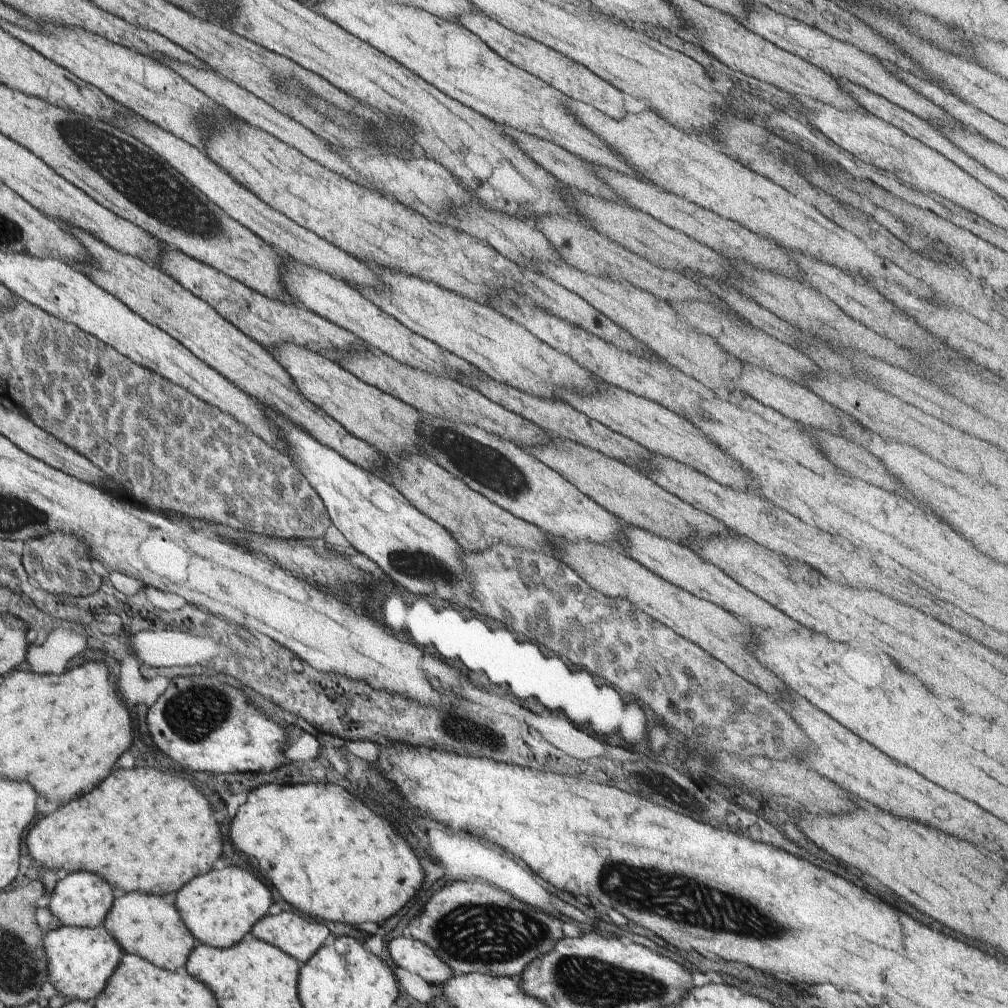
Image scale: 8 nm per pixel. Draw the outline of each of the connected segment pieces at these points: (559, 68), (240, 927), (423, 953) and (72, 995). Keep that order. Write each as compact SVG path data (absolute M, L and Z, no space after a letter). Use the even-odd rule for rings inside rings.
M482 12L462 15L459 17L459 22L470 32L479 36L496 54L508 59L508 62L523 71L547 82L568 98L593 106L600 110L601 113L607 114L610 118L616 120L623 119L628 114L626 108L624 108L624 94L622 94L622 91L602 80L587 66L581 65L575 59L568 58L565 54L552 50L552 47L544 46L544 43L536 42L536 39L516 34L516 31L502 26L488 15L482 14Z
M218 866L210 872L188 881L177 892L176 908L187 929L198 944L227 949L239 943L251 932L258 920L269 914L272 894L266 884L252 872L236 866Z
M408 934L391 940L388 952L398 966L417 974L437 989L454 975L453 970L429 946Z
M64 927L47 932L44 936L49 982L58 995L70 1001L94 1002L120 966L124 950L106 927Z

